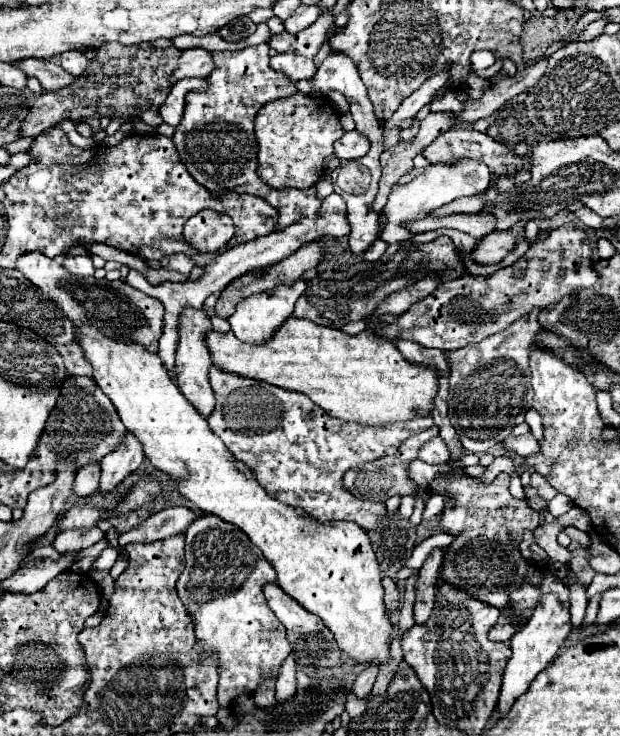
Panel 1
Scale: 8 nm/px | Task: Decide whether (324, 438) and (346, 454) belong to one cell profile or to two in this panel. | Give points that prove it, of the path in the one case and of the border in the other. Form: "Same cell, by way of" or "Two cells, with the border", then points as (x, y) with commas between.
Same cell, by way of (324, 454)

